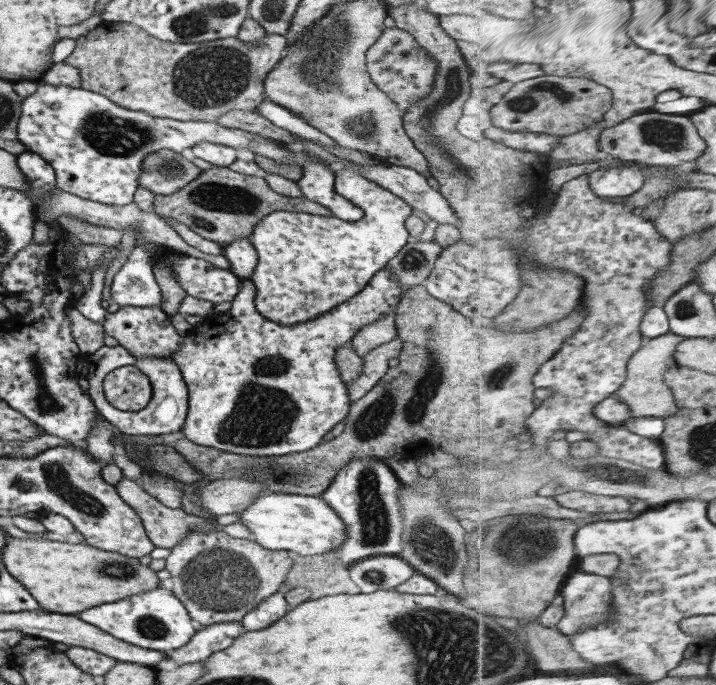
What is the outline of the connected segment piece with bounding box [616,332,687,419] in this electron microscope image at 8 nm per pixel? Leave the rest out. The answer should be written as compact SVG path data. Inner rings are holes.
M673 332L659 338L645 339L643 346L638 350L639 354L634 354L631 357L627 380L616 393L617 398L629 406L630 414L633 417L657 416L667 419L681 410L675 398L675 392L667 384L666 374L669 367L678 364L676 360L677 348L685 339L687 338L673 334Z

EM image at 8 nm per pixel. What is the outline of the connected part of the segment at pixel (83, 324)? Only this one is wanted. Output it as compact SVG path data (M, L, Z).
M75 305L65 308L65 314L67 319L71 319L69 331L71 331L71 336L82 356L86 357L104 345L105 334L101 324L83 318L77 312Z

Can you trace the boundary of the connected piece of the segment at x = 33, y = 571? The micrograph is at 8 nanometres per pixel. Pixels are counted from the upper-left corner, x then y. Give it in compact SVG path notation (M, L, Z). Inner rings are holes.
M7 536L1 552L3 552L1 562L5 570L27 589L27 592L37 601L40 609L56 614L76 615L83 610L121 600L127 595L131 596L159 587L157 574L148 565L140 564L137 558L128 558L119 553L99 550L84 542L67 546L65 542L53 542L53 540L43 538Z

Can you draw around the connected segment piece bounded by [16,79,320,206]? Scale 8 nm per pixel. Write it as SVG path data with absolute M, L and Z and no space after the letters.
M39 79L36 82L35 92L21 100L21 114L16 125L17 141L54 171L58 190L87 201L109 206L131 204L143 160L161 149L181 155L186 148L209 142L250 150L253 155L301 170L304 163L320 160L313 152L307 152L300 146L287 144L286 148L272 139L223 127L215 121L153 117L141 111L124 109L108 97L74 84L51 85Z

